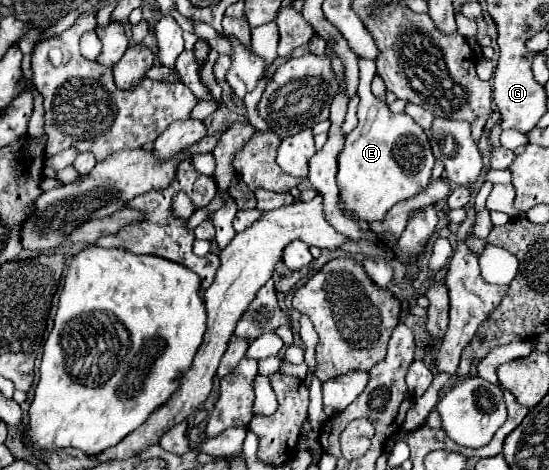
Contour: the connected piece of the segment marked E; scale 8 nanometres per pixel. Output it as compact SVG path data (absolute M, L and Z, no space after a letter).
M359 74L359 124L345 136L341 154L337 156L339 172L337 186L339 194L359 220L383 220L385 212L399 200L415 196L423 190L431 178L431 168L435 164L433 150L421 126L409 118L409 114L393 114L385 100L379 100L371 92L371 80L375 74Z

